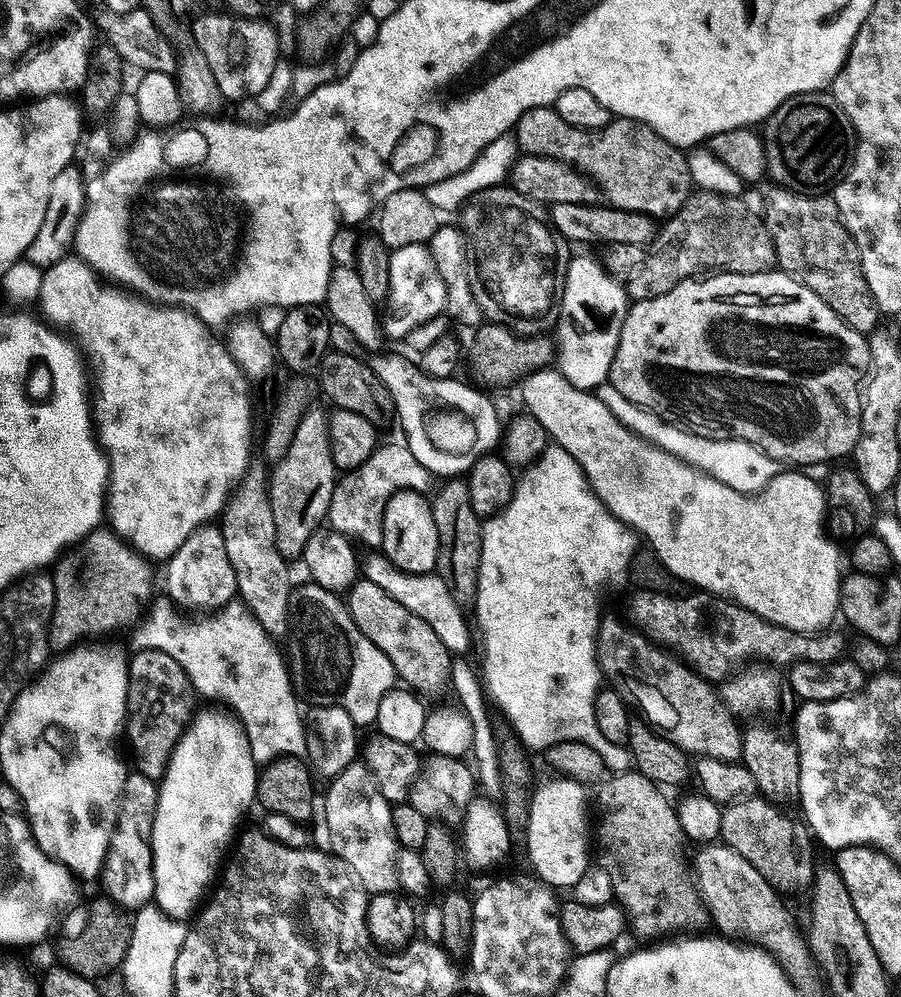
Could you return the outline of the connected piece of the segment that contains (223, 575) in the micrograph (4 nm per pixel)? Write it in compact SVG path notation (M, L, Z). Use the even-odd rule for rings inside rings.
M205 526L190 533L186 542L182 542L182 546L168 557L163 568L164 588L180 608L219 610L237 595L236 571L228 560L219 527Z

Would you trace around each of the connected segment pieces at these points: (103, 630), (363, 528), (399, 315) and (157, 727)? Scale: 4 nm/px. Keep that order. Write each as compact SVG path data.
M104 526L95 528L79 544L65 551L54 568L56 598L48 622L49 649L53 653L63 654L91 641L88 640L91 636L108 636L119 628L131 629L141 619L140 608L146 607L152 596L151 567L153 565L136 552L132 545Z
M381 443L360 463L359 468L345 471L337 479L328 503L327 527L347 538L368 536L372 531L375 533L381 527L388 499L396 492L423 489L427 480L430 480L430 473L420 465L418 458L414 458L414 454L410 454L407 444Z
M423 244L402 246L391 249L388 265L390 266L391 303L396 303L392 317L386 320L386 332L398 338L404 338L417 324L445 311L448 299L446 286L442 282L442 274L438 274L438 266L432 257L431 247Z
M141 647L128 660L128 703L126 705L126 736L132 751L135 771L146 778L160 781L168 768L168 760L185 728L193 719L194 689L186 670L170 658L170 654Z

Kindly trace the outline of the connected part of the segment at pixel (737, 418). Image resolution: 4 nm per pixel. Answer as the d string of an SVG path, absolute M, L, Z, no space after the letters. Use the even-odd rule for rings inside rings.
M779 270L760 273L722 273L705 275L703 278L691 278L681 281L670 289L651 296L649 300L637 299L631 305L624 319L624 325L618 338L612 369L608 371L608 380L631 404L645 408L665 423L686 426L687 431L696 436L711 437L716 420L724 428L729 428L737 440L744 440L761 449L772 462L781 460L784 466L805 466L816 462L836 462L839 456L846 457L857 447L860 437L860 409L862 385L873 367L869 337L854 330L814 290L800 284L792 276Z

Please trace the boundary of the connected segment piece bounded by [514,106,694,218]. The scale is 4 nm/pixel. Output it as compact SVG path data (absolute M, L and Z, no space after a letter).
M549 106L546 108L532 108L526 114L522 114L516 119L514 125L514 139L517 149L525 156L548 156L552 160L560 160L562 163L567 164L581 172L596 185L597 189L602 193L611 204L613 208L619 208L621 212L644 212L646 215L653 218L672 217L686 202L686 198L693 192L694 183L692 183L692 172L688 169L688 160L681 149L675 148L670 142L666 142L654 131L650 126L646 126L640 120L625 120L623 118L609 119L608 124L604 128L597 128L595 130L589 130L587 128L579 128L578 126L570 126L570 122L566 122L558 113L555 107Z

